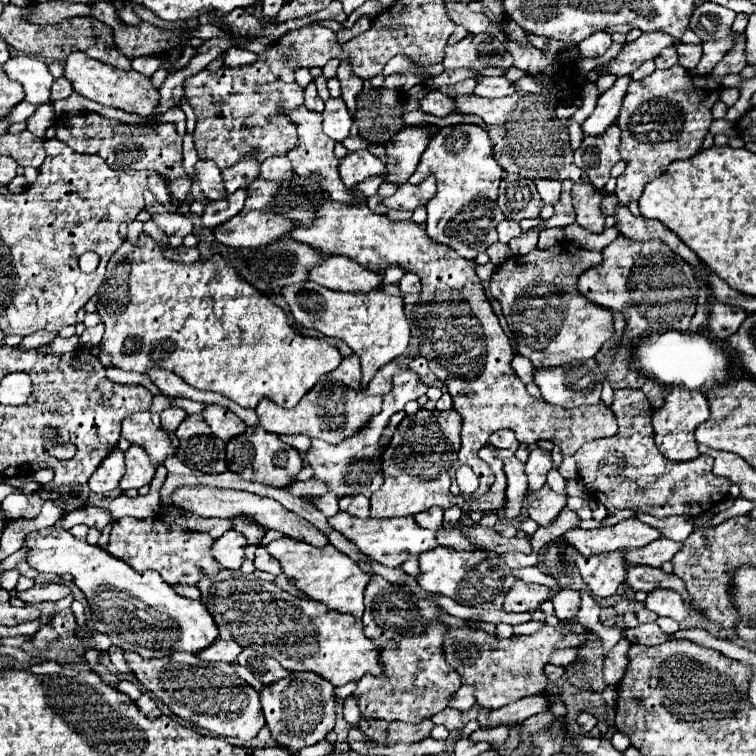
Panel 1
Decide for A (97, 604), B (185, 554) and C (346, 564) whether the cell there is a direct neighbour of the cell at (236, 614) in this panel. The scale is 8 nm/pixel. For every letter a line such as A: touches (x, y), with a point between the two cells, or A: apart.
A: touches (212, 616)
B: touches (208, 575)
C: touches (332, 610)

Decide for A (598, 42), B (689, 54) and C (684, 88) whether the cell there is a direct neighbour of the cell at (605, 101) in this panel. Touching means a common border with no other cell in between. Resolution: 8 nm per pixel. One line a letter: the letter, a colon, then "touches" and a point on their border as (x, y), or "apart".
A: apart
B: apart
C: touches (622, 101)

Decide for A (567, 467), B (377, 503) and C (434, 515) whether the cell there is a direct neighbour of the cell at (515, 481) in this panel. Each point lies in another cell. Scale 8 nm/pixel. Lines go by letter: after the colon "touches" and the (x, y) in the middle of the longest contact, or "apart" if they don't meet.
A: apart
B: touches (505, 483)
C: apart

